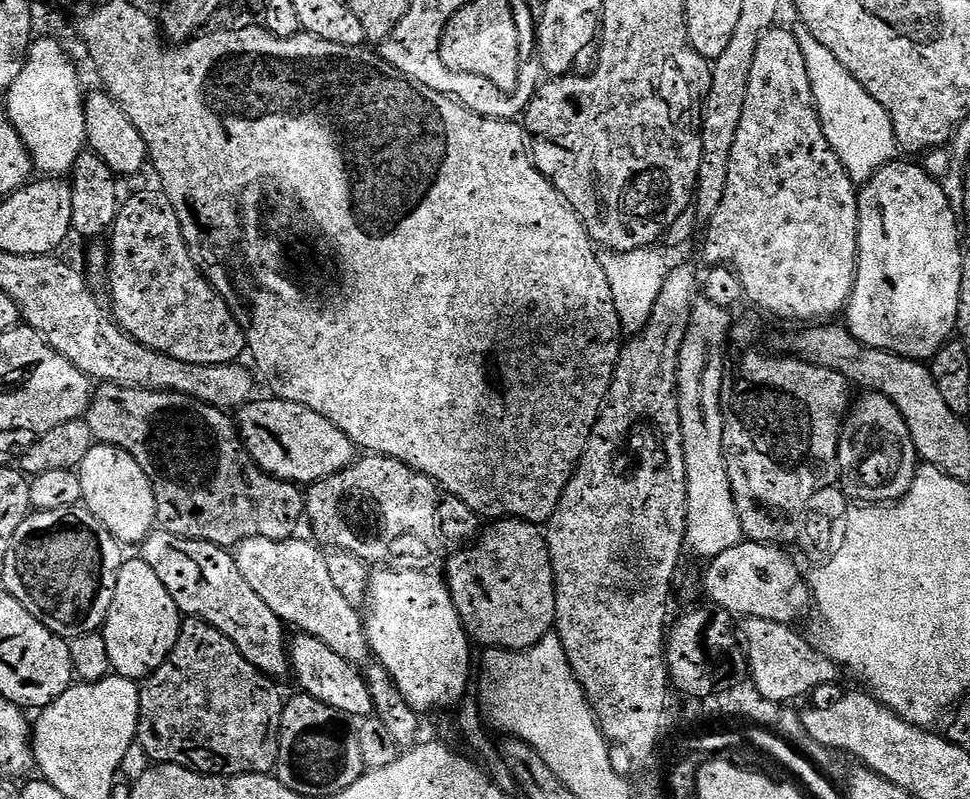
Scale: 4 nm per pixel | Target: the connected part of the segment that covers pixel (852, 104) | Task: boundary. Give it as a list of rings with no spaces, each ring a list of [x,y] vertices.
[[[806,30],[796,36],[805,60],[809,78],[810,100],[816,103],[814,113],[820,120],[825,140],[853,182],[866,182],[876,171],[889,163],[898,152],[892,123],[882,105],[842,66],[839,56],[830,54],[814,34]]]

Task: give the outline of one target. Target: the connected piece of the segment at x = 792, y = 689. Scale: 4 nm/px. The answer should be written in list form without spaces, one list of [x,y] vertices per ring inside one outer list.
[[[753,616],[739,619],[734,628],[737,641],[750,644],[750,649],[746,652],[749,681],[766,701],[779,705],[806,694],[811,695],[816,689],[833,683],[833,679],[840,674],[838,667],[826,659],[823,653],[809,654],[809,644],[793,630],[791,625]]]

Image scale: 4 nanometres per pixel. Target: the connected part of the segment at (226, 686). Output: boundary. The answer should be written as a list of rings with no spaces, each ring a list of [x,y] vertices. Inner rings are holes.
[[[195,618],[185,619],[182,628],[178,634],[178,642],[174,642],[174,650],[170,650],[166,662],[162,662],[160,669],[143,681],[141,688],[144,689],[140,692],[140,725],[136,728],[141,750],[157,765],[177,764],[192,769],[193,773],[205,776],[244,776],[247,772],[271,773],[276,766],[276,756],[282,751],[281,737],[276,737],[276,731],[281,731],[282,728],[282,699],[280,700],[279,690],[271,688],[268,685],[271,684],[269,677],[257,672],[256,667],[237,650],[234,642],[230,642],[230,638],[226,638],[221,632],[212,630],[196,632],[202,628],[202,624]]]

